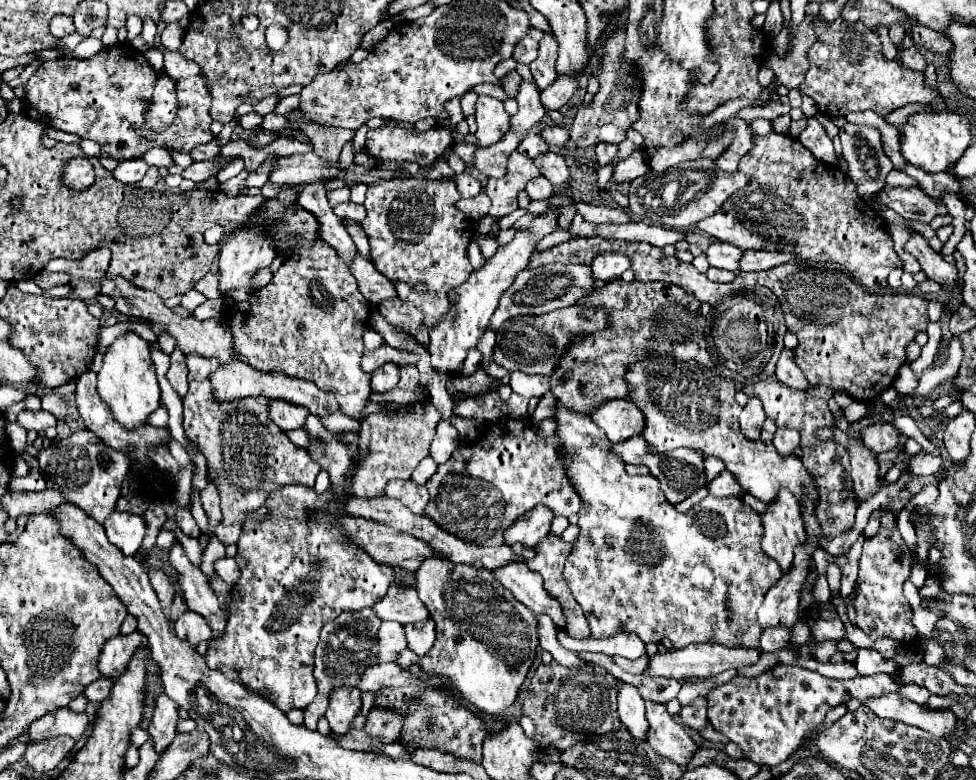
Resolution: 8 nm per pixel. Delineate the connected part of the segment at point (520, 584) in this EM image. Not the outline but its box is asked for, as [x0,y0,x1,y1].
[492,562,564,628]

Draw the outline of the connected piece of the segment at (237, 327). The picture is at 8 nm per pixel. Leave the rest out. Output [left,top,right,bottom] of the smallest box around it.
[230,240,372,420]

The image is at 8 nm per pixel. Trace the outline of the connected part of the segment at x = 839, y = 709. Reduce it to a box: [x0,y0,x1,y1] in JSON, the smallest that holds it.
[822,704,847,728]

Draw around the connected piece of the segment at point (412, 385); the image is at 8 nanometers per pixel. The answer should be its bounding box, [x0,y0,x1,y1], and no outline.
[398,364,420,390]

